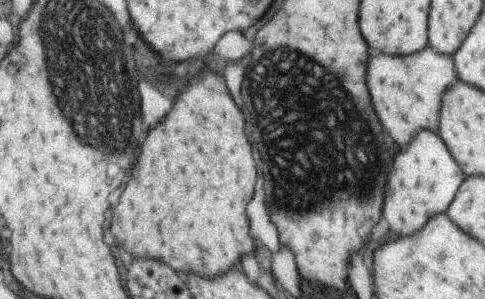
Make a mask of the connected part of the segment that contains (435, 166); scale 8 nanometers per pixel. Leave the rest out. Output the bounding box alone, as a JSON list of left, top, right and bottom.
[386,129,465,237]

